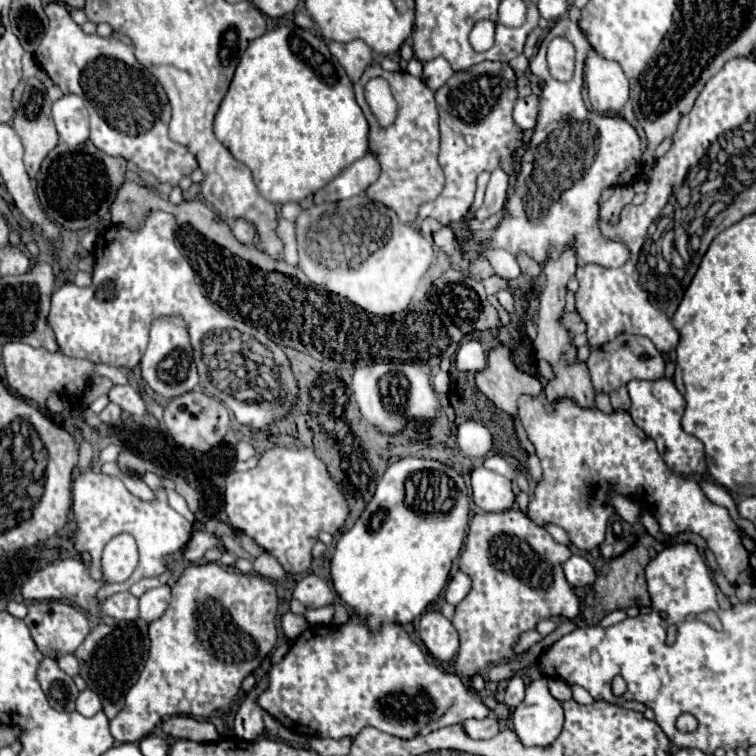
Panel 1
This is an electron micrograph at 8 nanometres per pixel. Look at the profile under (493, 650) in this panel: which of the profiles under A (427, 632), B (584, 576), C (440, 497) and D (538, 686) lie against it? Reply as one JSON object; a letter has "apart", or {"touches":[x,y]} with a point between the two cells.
{"A":{"touches":[458,639]},"B":{"touches":[564,573]},"C":{"touches":[464,541]},"D":"apart"}

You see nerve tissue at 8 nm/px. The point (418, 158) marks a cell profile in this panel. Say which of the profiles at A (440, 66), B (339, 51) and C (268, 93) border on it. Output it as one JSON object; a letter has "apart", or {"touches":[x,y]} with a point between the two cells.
{"A":{"touches":[426,85]},"B":{"touches":[363,72]},"C":{"touches":[363,113]}}

